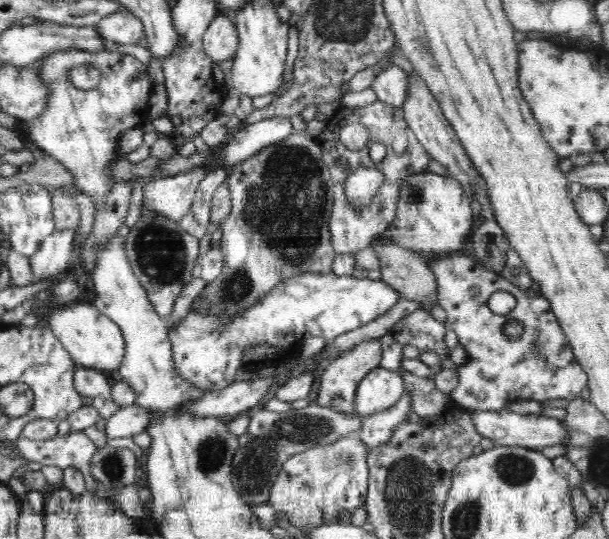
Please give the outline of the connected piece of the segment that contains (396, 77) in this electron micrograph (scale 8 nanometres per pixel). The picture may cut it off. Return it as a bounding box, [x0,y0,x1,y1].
[371,65,409,107]

